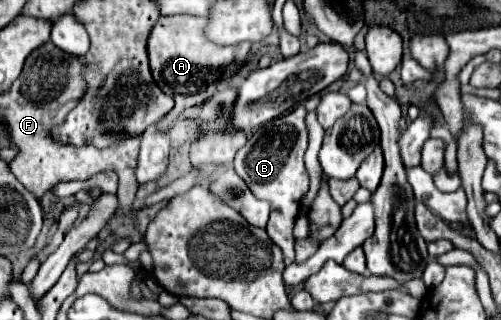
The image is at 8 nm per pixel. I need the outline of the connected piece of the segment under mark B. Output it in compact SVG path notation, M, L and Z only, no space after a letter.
M300 105L294 111L276 117L272 123L258 127L250 137L248 143L236 153L234 169L244 179L248 189L258 197L270 203L272 213L266 227L268 237L282 249L284 263L294 263L294 221L300 211L300 201L308 193L310 181L308 171L304 167L304 151L308 145L308 129L304 123L306 109Z

